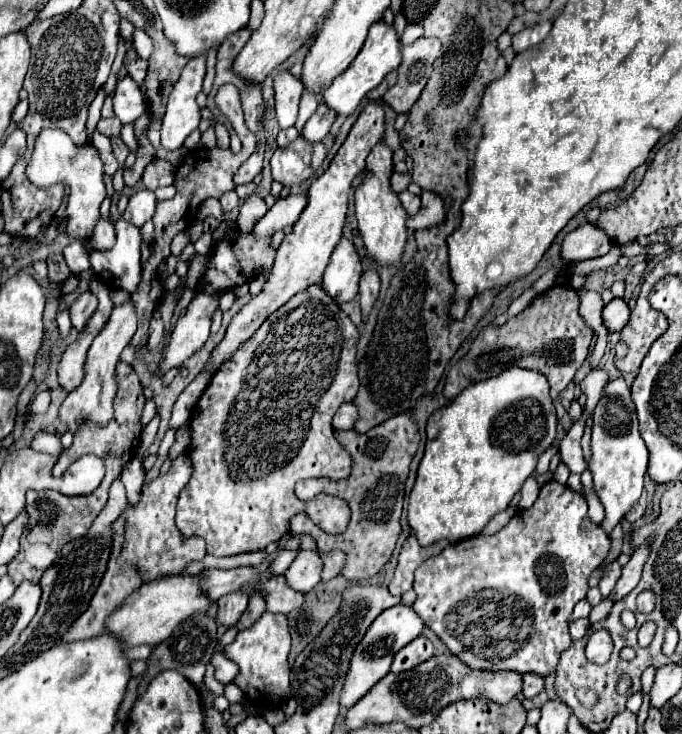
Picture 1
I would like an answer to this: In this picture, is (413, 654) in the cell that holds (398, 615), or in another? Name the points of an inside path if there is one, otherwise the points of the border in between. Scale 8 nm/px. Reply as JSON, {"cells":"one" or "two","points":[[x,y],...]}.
{"cells":"two","points":[[390,671],[395,654],[404,649],[406,645],[409,645],[409,642],[422,635]]}

